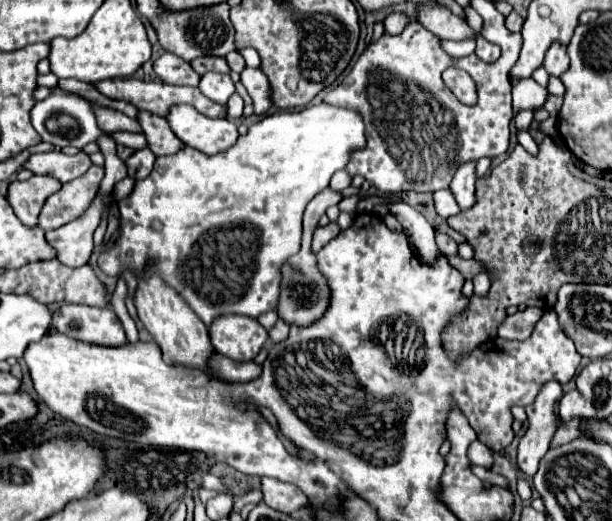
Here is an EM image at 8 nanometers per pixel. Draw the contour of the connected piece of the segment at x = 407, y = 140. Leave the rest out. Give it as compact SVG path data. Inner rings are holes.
M411 21L401 35L383 33L375 43L371 43L357 63L353 65L351 73L341 81L339 87L331 89L325 95L325 103L337 107L357 109L365 121L365 137L367 147L351 155L351 165L347 165L349 175L363 175L373 187L381 193L395 195L405 189L417 193L435 193L439 189L447 189L455 169L467 161L479 161L481 157L497 157L507 151L509 147L509 123L513 119L511 107L511 81L509 71L515 65L519 51L521 51L521 33L511 33L503 27L505 35L505 49L495 63L483 63L475 53L469 57L449 57L443 47L441 39L435 37L431 31L423 29L419 21ZM447 67L467 67L467 73L477 83L479 101L473 107L465 107L459 103L453 93L445 87L441 73Z

